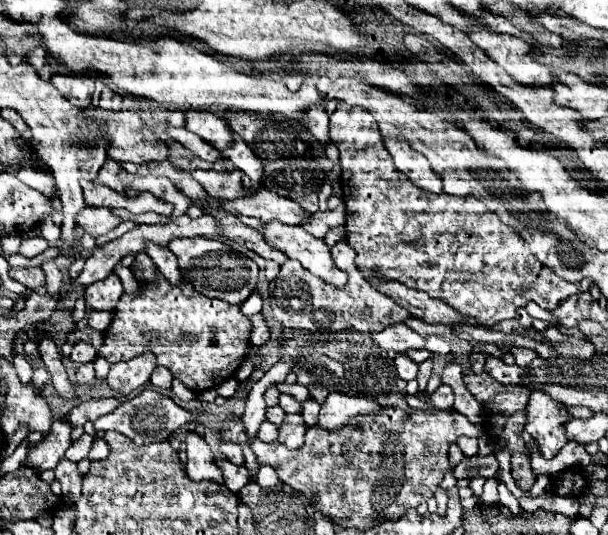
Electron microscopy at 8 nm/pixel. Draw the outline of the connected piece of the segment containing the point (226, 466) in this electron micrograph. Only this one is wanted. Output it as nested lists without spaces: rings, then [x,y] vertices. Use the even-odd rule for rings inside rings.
[[[218,459],[218,467],[222,467],[226,475],[226,487],[234,493],[238,493],[252,479],[252,473],[246,465],[234,465],[228,459]]]

